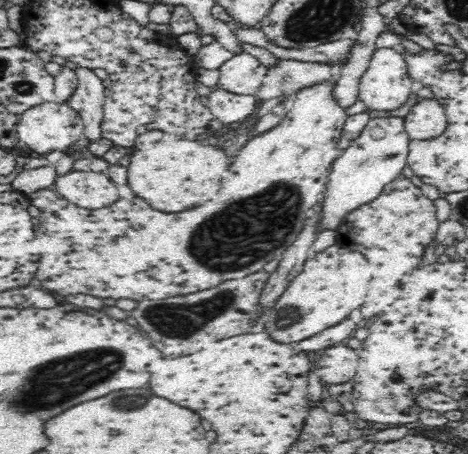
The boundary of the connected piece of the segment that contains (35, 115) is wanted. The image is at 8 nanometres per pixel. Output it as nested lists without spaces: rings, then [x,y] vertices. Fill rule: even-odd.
[[[44,102],[33,105],[20,115],[17,136],[37,156],[45,156],[55,150],[64,152],[84,137],[84,121],[73,108],[65,103]]]

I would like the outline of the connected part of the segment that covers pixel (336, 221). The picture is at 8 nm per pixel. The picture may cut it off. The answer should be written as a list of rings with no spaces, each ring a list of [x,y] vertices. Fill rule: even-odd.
[[[382,114],[370,119],[360,136],[332,164],[329,180],[320,197],[323,214],[318,222],[318,232],[324,229],[336,231],[346,215],[378,199],[384,187],[396,180],[407,166],[410,141],[404,129],[404,118]]]

